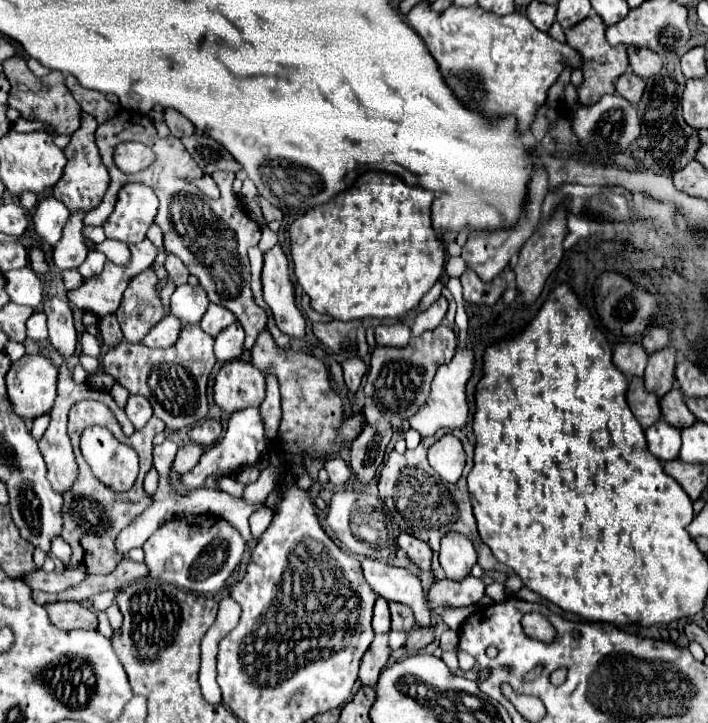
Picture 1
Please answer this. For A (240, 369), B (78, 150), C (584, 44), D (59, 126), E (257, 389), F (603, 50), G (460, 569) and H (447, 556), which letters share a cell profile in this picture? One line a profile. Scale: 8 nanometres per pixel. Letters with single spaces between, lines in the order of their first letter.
A E
B
C F
D
G H

